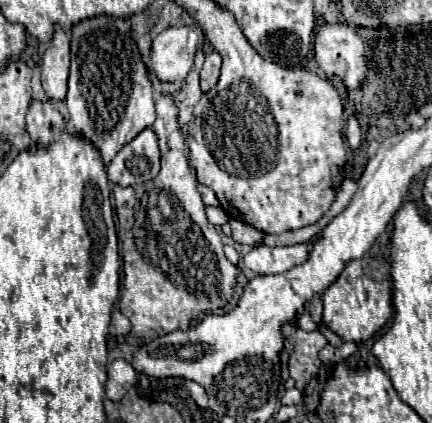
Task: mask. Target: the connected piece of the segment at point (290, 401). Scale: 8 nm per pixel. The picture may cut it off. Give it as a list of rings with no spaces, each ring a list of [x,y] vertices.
[[[297,388],[286,390],[280,399],[283,406],[299,406],[303,404],[303,394]]]

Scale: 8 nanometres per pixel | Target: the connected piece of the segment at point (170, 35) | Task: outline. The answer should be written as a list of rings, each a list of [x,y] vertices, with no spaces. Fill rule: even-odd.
[[[197,26],[163,30],[151,44],[149,68],[161,82],[181,82],[193,66],[195,52],[203,46],[203,32]]]

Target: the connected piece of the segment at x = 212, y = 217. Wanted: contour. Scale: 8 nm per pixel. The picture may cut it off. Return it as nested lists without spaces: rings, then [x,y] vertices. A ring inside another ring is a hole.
[[[207,206],[207,208],[205,208],[205,214],[207,214],[209,222],[211,222],[213,226],[217,226],[217,228],[221,228],[221,226],[229,220],[227,214],[225,214],[221,208],[215,208],[215,206]]]

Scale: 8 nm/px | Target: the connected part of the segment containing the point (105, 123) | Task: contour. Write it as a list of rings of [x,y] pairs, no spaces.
[[[95,16],[73,26],[71,74],[65,102],[75,132],[95,144],[105,166],[113,160],[119,148],[155,122],[151,82],[131,38],[129,20]]]

